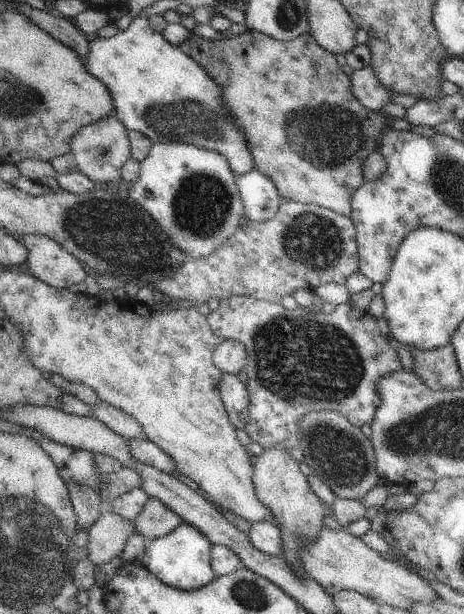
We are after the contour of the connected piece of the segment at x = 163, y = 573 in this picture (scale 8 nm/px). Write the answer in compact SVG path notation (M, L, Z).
M181 521L171 533L147 544L139 561L163 583L175 589L195 591L218 578L211 567L211 549L213 544L206 535L187 521Z

